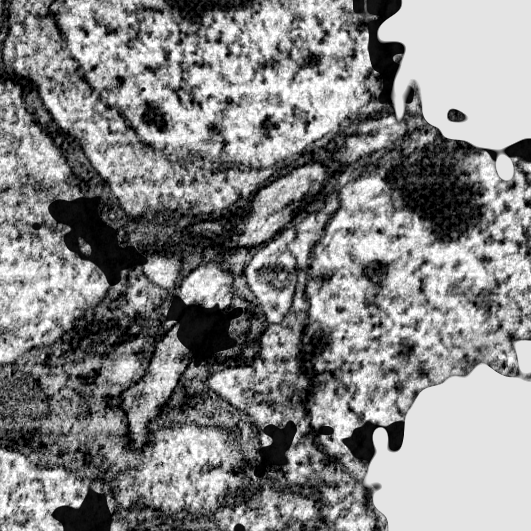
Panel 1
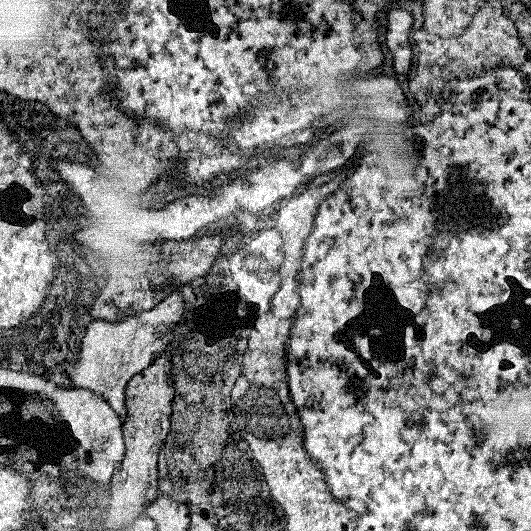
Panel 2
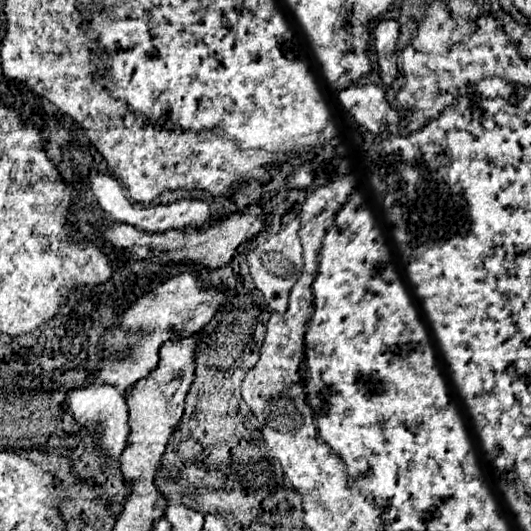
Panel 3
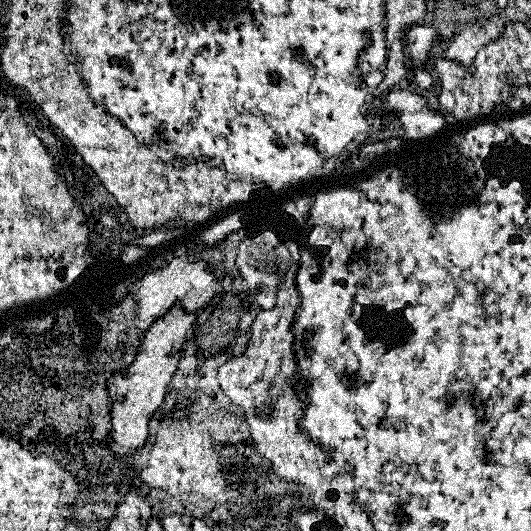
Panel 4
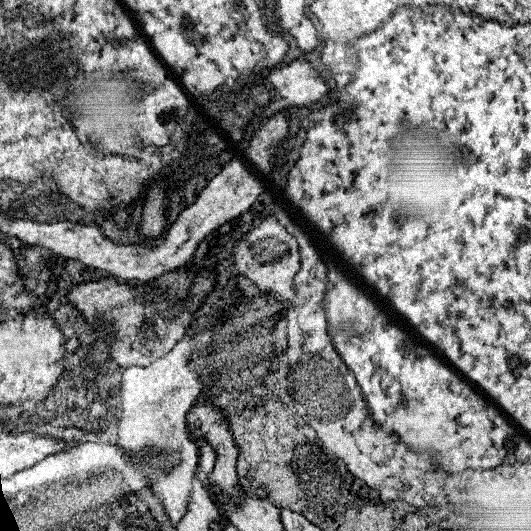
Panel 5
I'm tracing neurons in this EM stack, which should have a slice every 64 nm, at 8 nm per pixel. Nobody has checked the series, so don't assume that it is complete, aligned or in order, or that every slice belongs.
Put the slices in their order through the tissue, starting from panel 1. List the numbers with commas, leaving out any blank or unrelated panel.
1, 4, 3, 2, 5

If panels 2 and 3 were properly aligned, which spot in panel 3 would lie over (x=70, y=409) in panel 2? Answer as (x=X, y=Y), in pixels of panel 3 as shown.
(x=77, y=406)

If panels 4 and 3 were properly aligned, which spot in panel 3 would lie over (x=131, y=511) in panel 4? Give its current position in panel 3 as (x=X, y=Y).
(x=143, y=517)

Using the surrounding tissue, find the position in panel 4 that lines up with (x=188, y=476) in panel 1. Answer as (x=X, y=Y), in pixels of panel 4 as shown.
(x=184, y=466)

